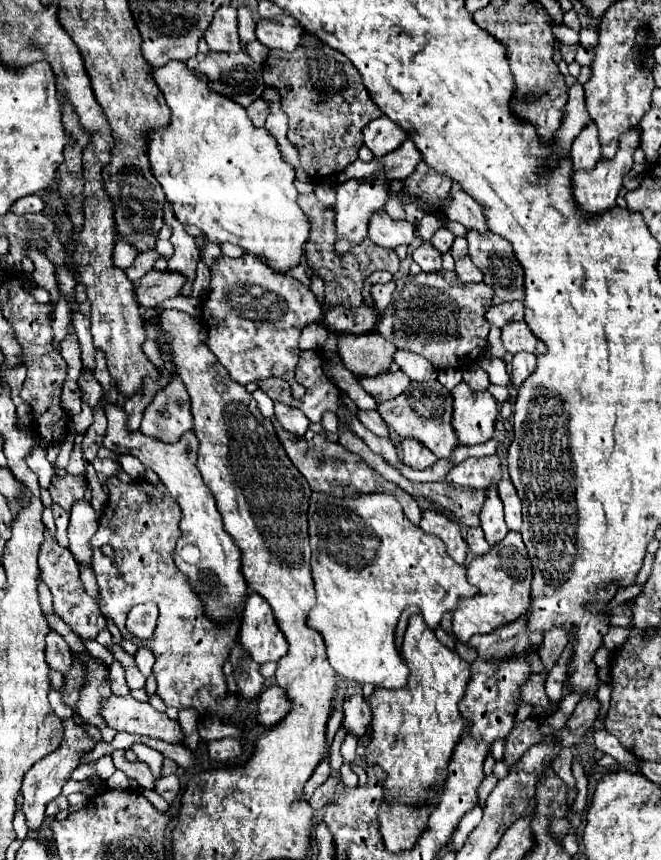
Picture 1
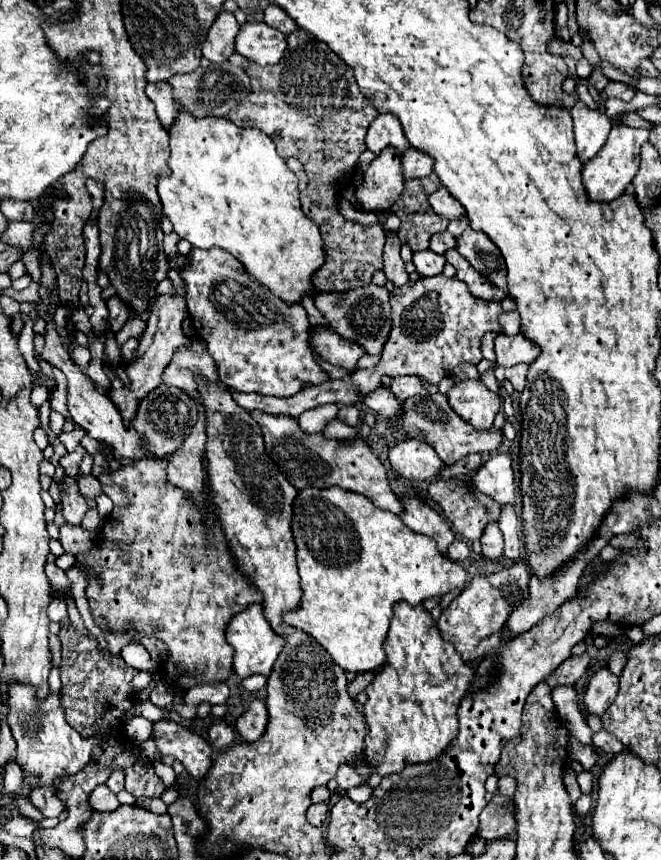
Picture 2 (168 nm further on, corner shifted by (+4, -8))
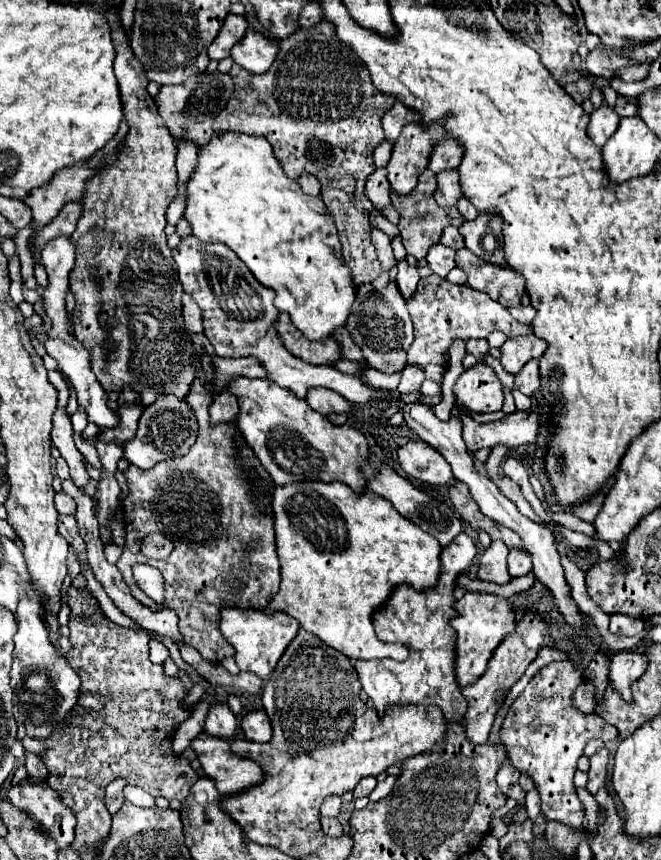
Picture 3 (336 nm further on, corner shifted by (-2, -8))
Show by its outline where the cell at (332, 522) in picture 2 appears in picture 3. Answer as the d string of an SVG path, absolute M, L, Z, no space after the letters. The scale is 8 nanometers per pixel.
M302 481L302 483L294 483L294 485L284 485L284 487L276 487L272 493L272 509L274 509L274 517L276 517L276 551L280 557L280 589L278 593L270 595L268 605L266 605L266 613L274 613L274 611L282 611L294 619L298 619L300 627L304 627L306 631L314 633L320 641L324 641L328 647L344 653L350 661L358 661L358 659L382 659L382 657L392 657L397 661L403 661L408 657L408 648L402 644L387 644L380 641L374 633L374 625L372 625L372 613L384 603L388 601L392 589L400 583L410 583L414 589L422 591L428 587L434 587L440 575L440 543L430 535L424 533L416 523L404 519L392 505L390 501L386 501L384 497L376 495L372 489L368 489L368 493L354 493L348 485L332 481L332 483L324 483L324 481Z

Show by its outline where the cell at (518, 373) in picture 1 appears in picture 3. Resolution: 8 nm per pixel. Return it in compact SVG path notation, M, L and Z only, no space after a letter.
M538 359L528 361L520 373L516 375L516 389L522 391L524 395L532 397L540 387L540 373L538 373Z

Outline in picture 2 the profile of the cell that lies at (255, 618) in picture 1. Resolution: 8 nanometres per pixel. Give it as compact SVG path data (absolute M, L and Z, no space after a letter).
M252 603L242 613L232 617L232 621L226 629L226 639L234 647L234 665L232 667L234 667L236 675L242 677L242 679L250 677L254 673L270 675L272 665L274 665L274 661L278 659L278 655L284 647L284 639L272 631L270 623L264 617L264 611L262 611L260 603Z

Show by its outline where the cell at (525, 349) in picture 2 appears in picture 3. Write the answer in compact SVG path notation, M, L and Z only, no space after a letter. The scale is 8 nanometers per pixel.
M536 335L528 337L512 337L502 345L502 367L516 375L530 359L542 357L548 343L544 339L538 339Z

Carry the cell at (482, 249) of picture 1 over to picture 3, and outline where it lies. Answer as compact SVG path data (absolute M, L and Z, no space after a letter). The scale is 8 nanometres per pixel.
M478 213L476 219L466 221L460 227L460 233L472 253L490 263L506 267L502 217L498 217L498 213Z

